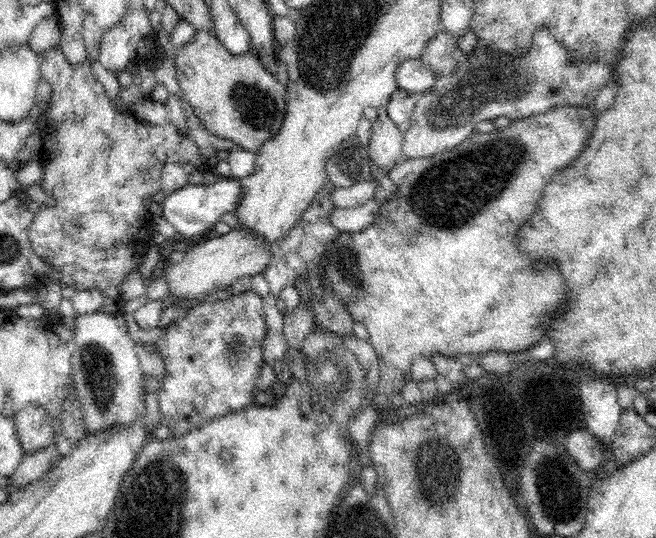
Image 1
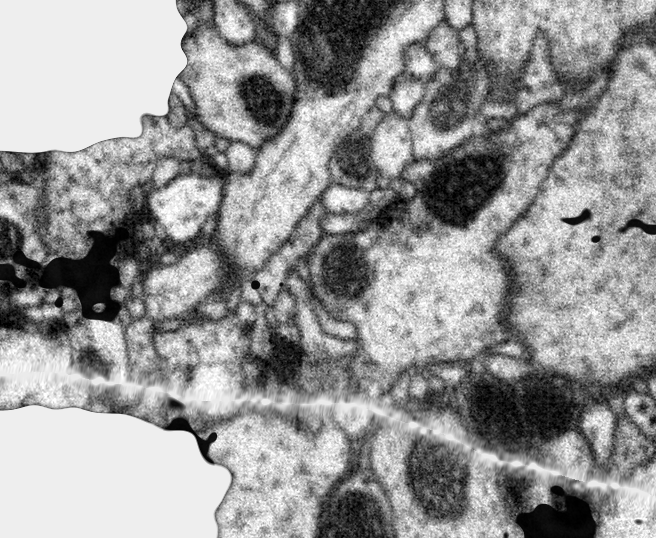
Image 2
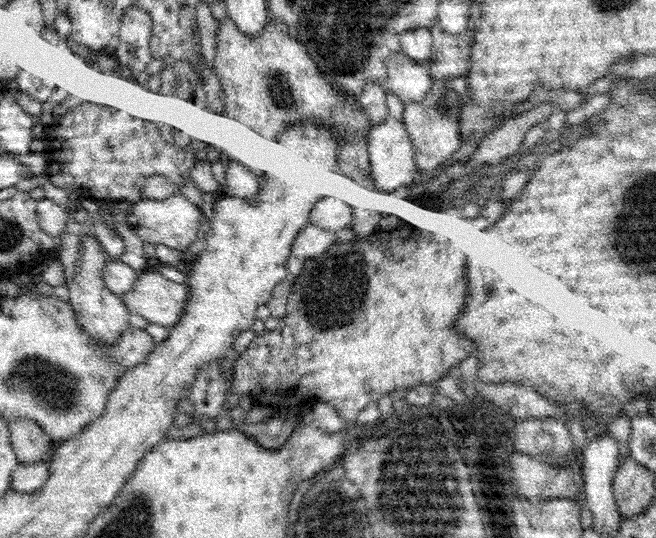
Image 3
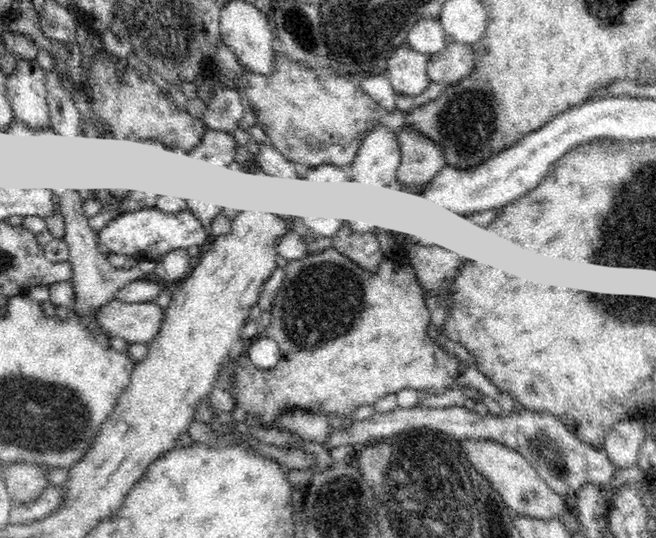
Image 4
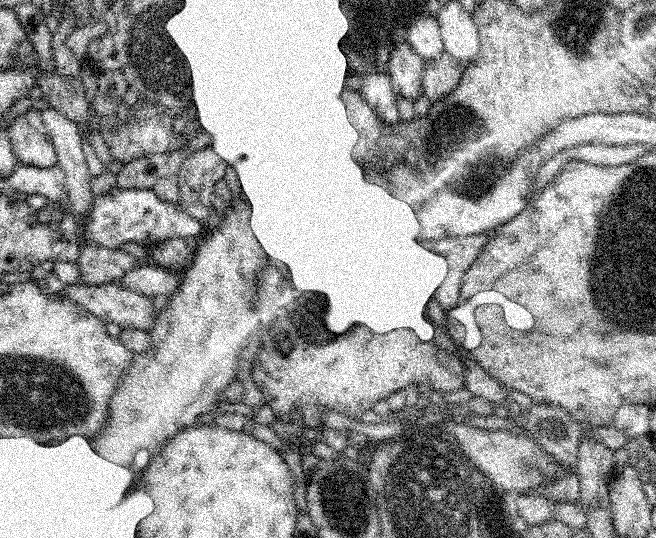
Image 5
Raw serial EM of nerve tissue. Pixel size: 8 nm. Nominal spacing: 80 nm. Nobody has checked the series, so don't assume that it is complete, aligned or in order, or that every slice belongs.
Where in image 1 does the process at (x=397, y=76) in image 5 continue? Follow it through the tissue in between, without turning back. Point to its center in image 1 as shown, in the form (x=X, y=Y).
(x=401, y=105)

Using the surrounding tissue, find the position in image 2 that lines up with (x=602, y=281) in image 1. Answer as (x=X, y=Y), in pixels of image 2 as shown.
(x=592, y=273)

